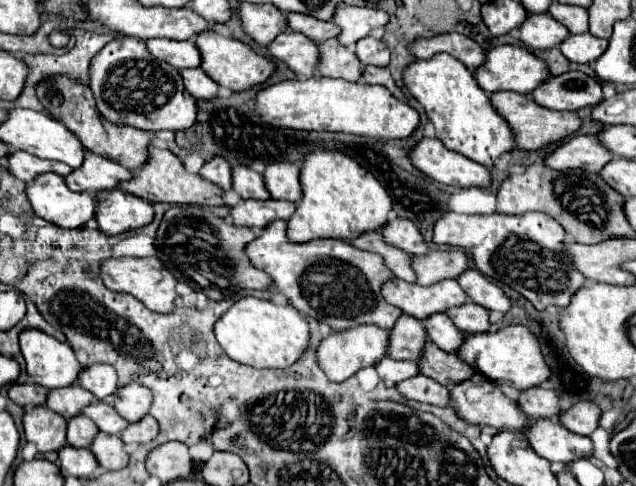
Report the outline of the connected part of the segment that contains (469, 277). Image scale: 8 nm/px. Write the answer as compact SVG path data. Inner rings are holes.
M467 269L457 281L473 303L477 303L489 311L499 311L503 315L511 309L511 299L503 293L503 289L497 287L495 283L491 283L477 269Z

